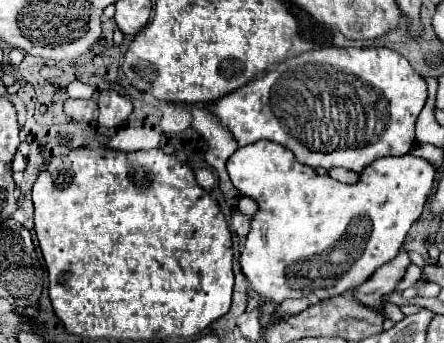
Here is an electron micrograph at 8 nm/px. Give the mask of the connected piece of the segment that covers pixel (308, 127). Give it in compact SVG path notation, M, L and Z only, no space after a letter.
M326 47L308 51L286 59L280 71L268 71L262 79L240 87L238 91L220 97L212 113L230 129L238 145L248 145L260 139L286 145L296 159L310 167L344 167L362 171L366 163L386 155L404 155L414 145L414 125L428 99L426 81L412 69L412 65L396 51L378 49L338 49Z

